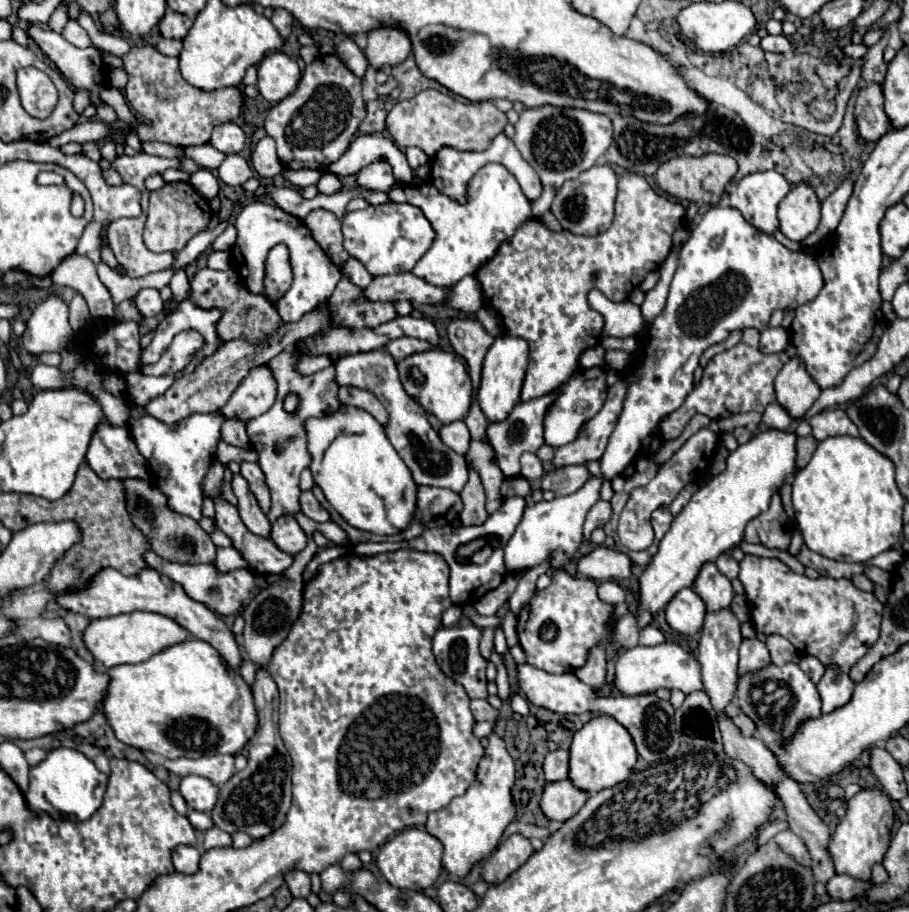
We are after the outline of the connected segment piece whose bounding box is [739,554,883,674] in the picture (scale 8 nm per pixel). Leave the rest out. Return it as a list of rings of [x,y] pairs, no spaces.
[[[747,554],[741,562],[739,580],[745,588],[745,596],[751,606],[751,620],[757,632],[765,636],[779,634],[787,638],[799,654],[809,654],[821,660],[825,668],[841,668],[841,672],[849,674],[853,664],[879,640],[879,626],[881,626],[881,612],[883,604],[871,592],[863,592],[853,586],[851,580],[833,580],[827,576],[807,578],[805,574],[795,574],[787,564],[777,558],[759,558]]]

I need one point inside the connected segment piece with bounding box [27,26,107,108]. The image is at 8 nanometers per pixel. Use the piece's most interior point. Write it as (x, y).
(81, 67)

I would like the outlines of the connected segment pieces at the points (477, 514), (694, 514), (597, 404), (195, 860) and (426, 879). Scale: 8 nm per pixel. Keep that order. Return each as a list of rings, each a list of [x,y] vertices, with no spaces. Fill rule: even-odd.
[[[469,470],[469,482],[465,484],[463,492],[461,492],[461,500],[463,500],[463,510],[461,510],[461,522],[465,526],[471,524],[483,524],[487,518],[487,510],[485,510],[485,492],[481,486],[481,480],[477,476],[475,470]]]
[[[767,430],[753,436],[729,454],[725,472],[717,474],[693,494],[681,514],[675,516],[671,530],[659,542],[657,554],[639,578],[639,604],[635,612],[639,628],[649,626],[655,614],[661,612],[681,588],[691,586],[705,562],[713,562],[719,554],[731,552],[741,544],[747,522],[769,508],[771,494],[793,474],[795,438],[795,434],[781,430]]]
[[[589,368],[589,370],[581,370],[575,372],[565,384],[559,386],[561,396],[549,406],[547,414],[545,414],[545,444],[559,448],[565,446],[569,442],[573,442],[583,424],[589,422],[605,404],[605,396],[607,396],[607,380],[605,380],[605,368]]]
[[[177,846],[177,850],[173,852],[173,866],[181,874],[193,874],[199,868],[199,858],[201,858],[199,848]]]
[[[407,828],[381,846],[377,854],[377,868],[381,876],[395,888],[425,890],[433,886],[441,874],[441,854],[443,854],[443,846],[435,836],[419,828]]]

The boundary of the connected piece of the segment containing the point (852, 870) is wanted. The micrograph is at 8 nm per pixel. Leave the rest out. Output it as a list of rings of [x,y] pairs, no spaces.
[[[867,788],[855,794],[847,802],[847,814],[839,822],[829,842],[829,854],[835,864],[835,872],[853,876],[855,880],[869,880],[873,864],[883,862],[885,852],[889,850],[889,840],[891,840],[889,824],[893,824],[893,810],[887,796]]]

